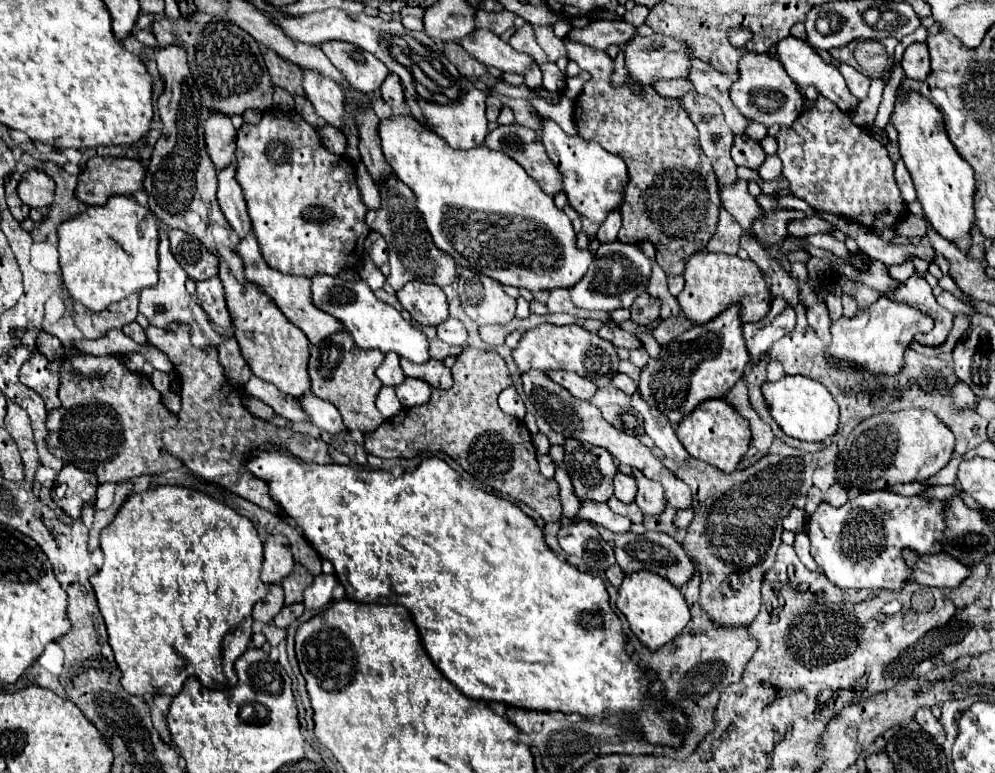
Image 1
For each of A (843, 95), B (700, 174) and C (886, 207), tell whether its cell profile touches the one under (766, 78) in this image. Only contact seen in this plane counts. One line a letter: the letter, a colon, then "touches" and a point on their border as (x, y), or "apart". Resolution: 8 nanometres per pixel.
A: touches (787, 73)
B: apart
C: touches (795, 119)

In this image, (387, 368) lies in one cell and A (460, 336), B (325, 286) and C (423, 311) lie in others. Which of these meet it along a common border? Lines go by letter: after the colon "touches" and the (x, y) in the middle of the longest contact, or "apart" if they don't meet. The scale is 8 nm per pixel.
A: apart
B: touches (394, 352)
C: apart

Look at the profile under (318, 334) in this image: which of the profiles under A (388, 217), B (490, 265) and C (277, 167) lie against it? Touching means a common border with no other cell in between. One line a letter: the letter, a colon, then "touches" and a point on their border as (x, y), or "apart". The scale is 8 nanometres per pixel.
A: apart
B: apart
C: touches (272, 267)

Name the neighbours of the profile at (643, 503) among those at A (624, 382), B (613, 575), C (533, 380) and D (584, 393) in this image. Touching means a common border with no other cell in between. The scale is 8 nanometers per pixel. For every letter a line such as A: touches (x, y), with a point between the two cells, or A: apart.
A: apart
B: apart
C: touches (655, 481)
D: apart

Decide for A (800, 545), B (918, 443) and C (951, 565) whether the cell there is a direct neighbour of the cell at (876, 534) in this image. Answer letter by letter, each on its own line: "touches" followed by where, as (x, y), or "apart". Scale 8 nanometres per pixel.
A: touches (811, 554)
B: touches (869, 491)
C: touches (917, 555)

